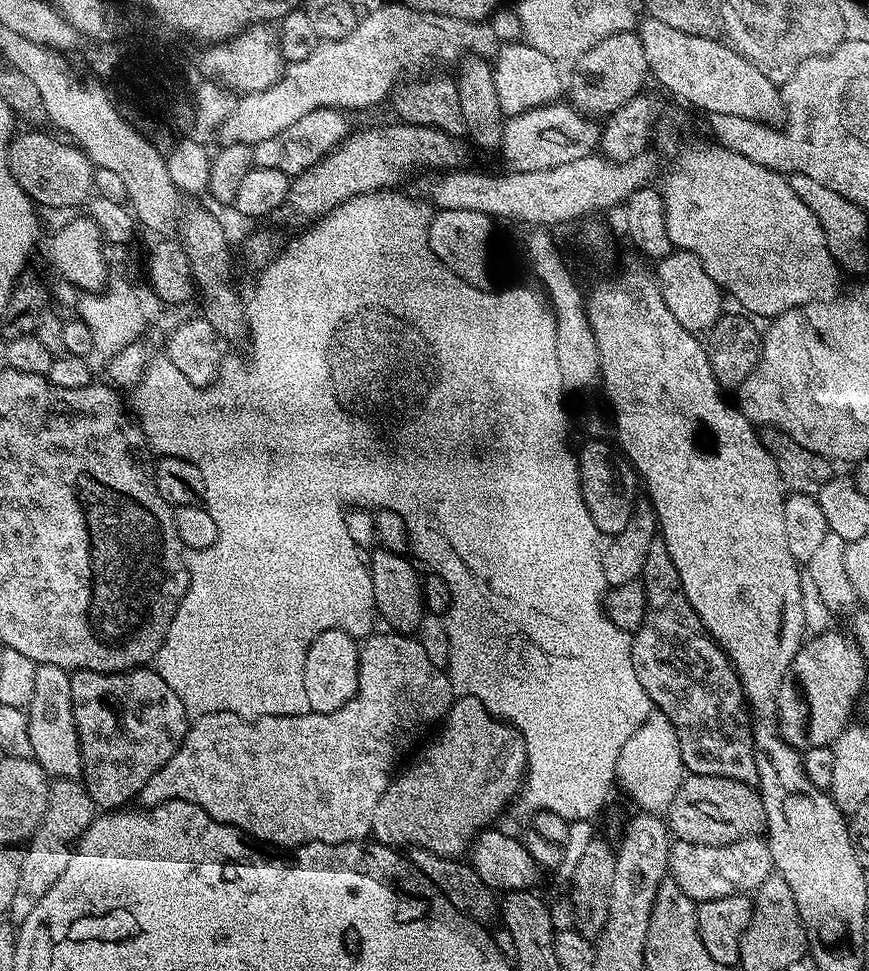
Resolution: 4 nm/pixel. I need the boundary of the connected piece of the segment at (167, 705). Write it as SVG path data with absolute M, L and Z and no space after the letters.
M151 667L134 668L130 672L71 673L70 693L74 726L77 730L83 764L82 783L100 810L120 810L139 797L142 786L174 758L178 746L188 733L190 717L178 694L166 686L159 672Z

